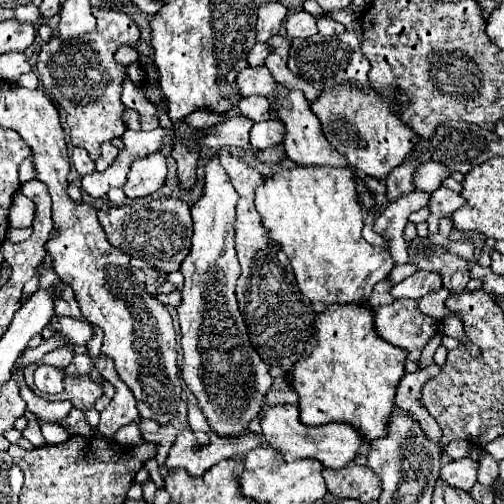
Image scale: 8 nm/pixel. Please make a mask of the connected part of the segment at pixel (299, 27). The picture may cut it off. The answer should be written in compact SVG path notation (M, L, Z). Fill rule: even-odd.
M296 11L296 13L286 17L286 37L288 39L296 39L296 37L308 39L308 37L312 37L316 33L318 33L316 19L310 13Z

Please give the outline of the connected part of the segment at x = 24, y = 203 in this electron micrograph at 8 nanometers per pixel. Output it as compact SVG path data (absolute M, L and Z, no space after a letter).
M16 191L8 211L8 227L14 229L30 227L32 221L34 221L34 203L28 197L24 197L20 191Z

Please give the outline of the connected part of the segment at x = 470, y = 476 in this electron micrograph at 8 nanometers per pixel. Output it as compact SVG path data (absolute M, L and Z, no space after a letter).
M464 457L464 459L442 465L438 479L454 489L470 491L472 485L476 483L476 475L478 475L478 463L472 461L470 457Z

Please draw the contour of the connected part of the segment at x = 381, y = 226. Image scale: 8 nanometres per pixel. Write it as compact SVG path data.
M414 189L412 193L406 193L404 197L396 197L396 200L384 209L384 213L374 223L374 231L380 233L388 241L388 249L390 249L390 255L396 261L396 265L412 263L408 257L406 245L404 245L402 231L408 223L408 215L412 211L426 207L428 199L430 199L430 193Z

